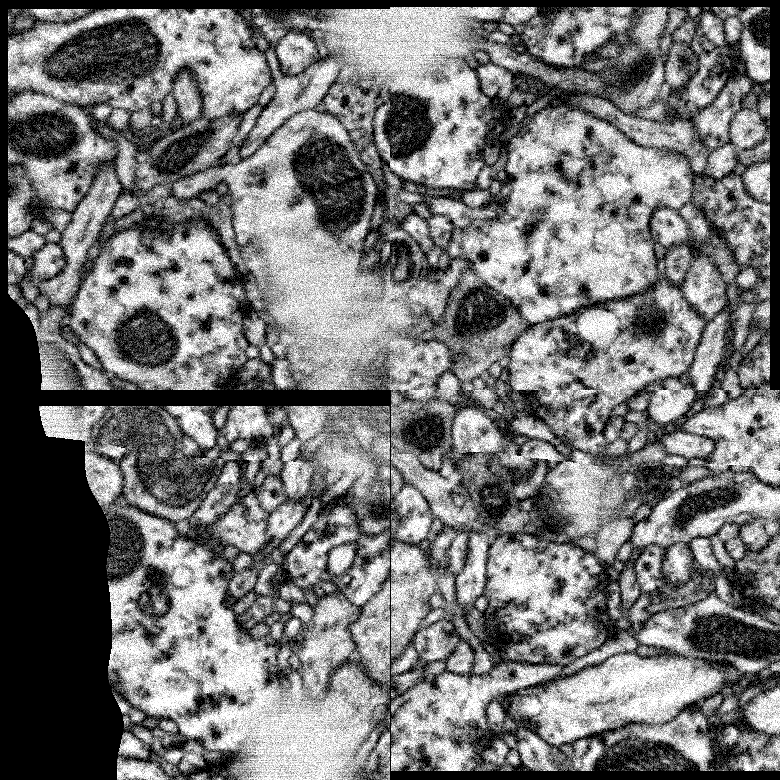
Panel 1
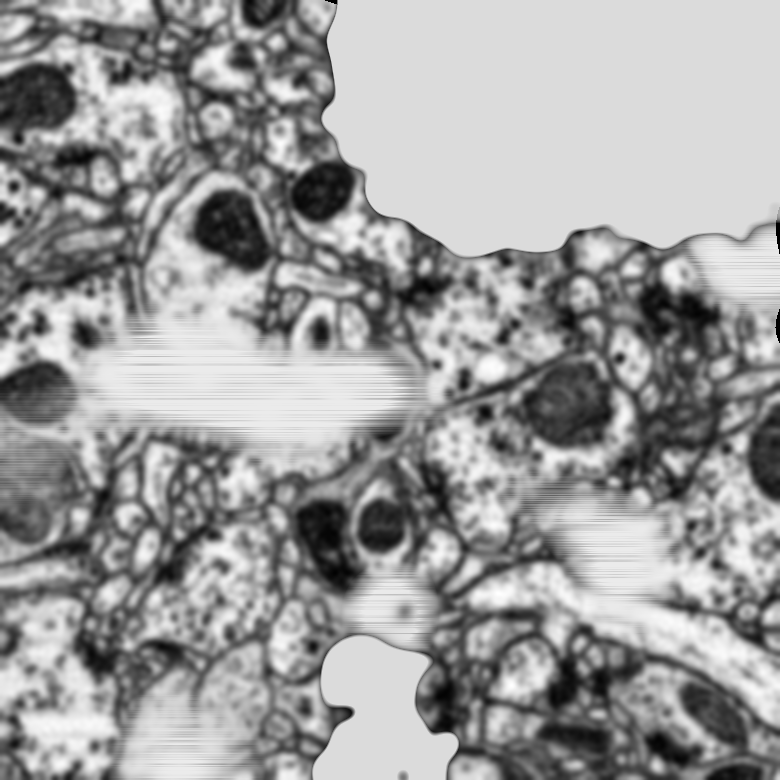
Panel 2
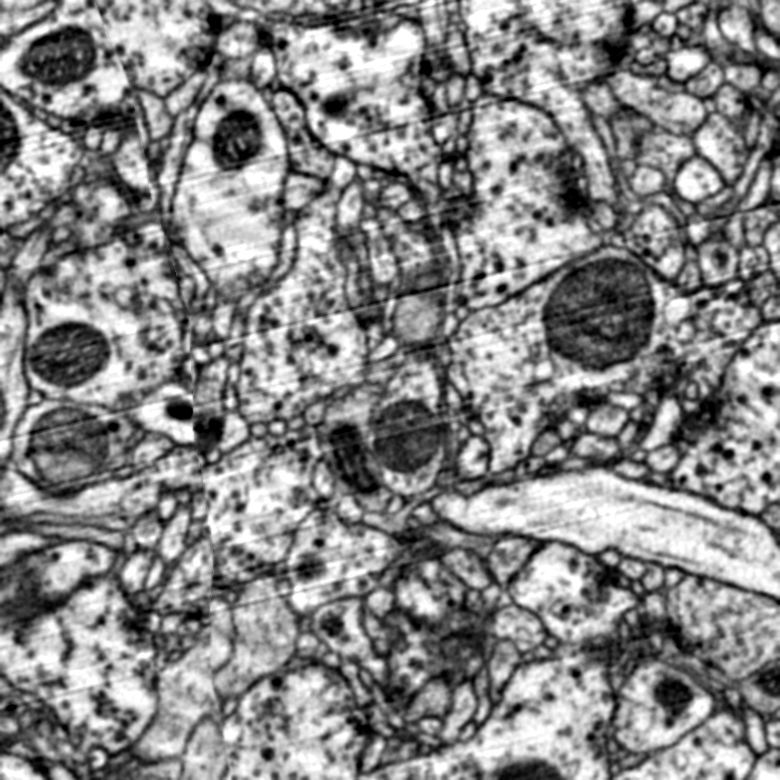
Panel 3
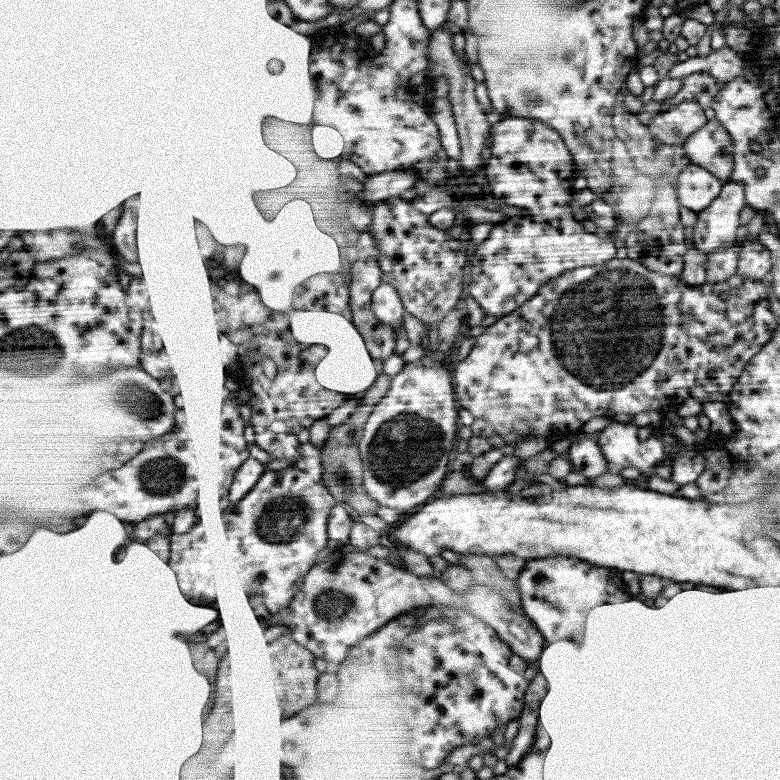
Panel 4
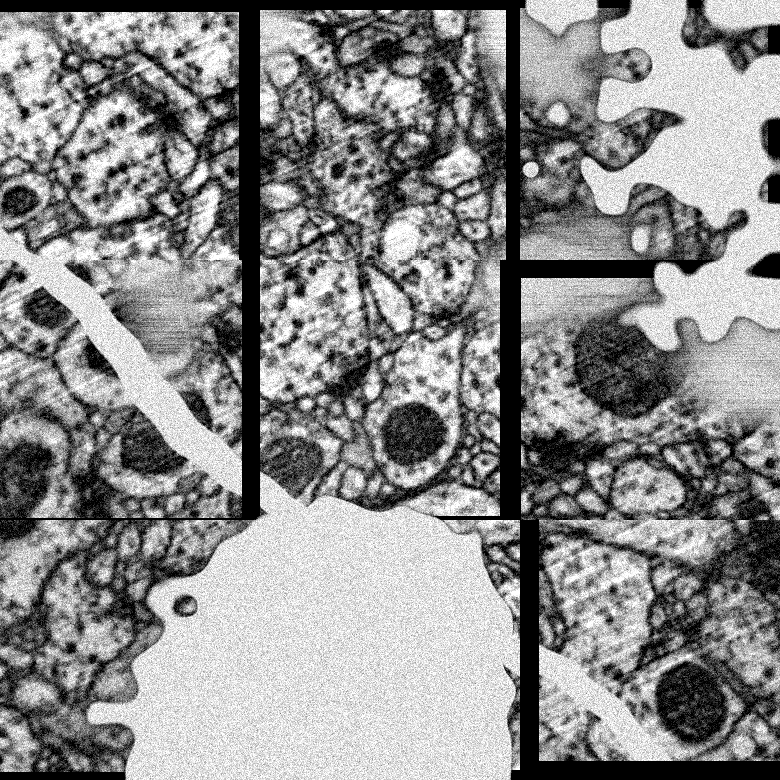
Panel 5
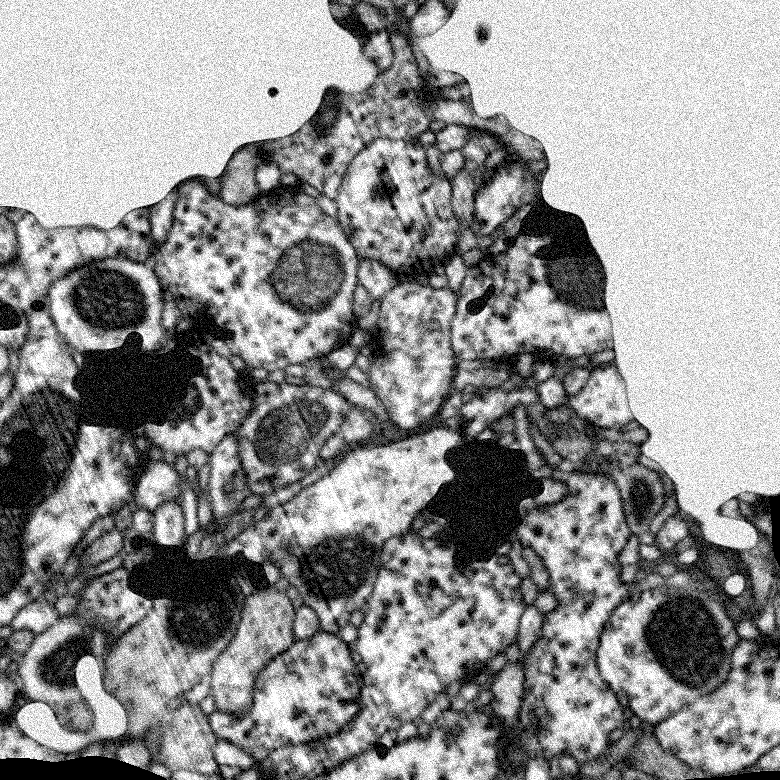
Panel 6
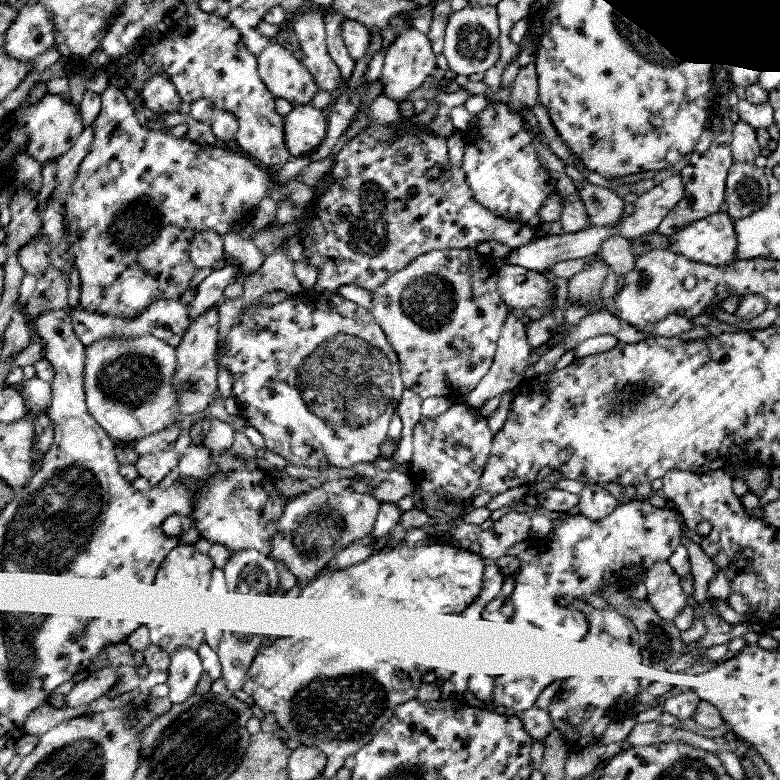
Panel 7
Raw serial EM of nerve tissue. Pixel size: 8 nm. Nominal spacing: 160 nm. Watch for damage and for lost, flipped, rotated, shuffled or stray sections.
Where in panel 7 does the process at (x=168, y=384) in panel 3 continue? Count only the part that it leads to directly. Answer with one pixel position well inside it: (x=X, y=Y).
(x=130, y=380)

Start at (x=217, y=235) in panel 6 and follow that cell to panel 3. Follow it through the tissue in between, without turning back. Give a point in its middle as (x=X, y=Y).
(x=302, y=342)

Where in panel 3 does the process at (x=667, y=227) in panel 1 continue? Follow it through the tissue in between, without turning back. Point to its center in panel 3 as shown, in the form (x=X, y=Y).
(x=544, y=4)

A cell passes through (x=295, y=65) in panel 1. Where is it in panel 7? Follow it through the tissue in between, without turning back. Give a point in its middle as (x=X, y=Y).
(x=306, y=128)

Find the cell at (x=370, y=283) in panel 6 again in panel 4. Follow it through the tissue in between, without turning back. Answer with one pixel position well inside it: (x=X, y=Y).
(x=386, y=303)

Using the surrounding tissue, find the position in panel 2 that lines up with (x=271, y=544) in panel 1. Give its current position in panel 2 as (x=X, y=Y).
(x=122, y=589)

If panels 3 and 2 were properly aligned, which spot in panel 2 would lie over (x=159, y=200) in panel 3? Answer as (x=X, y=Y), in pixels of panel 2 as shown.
(x=135, y=284)

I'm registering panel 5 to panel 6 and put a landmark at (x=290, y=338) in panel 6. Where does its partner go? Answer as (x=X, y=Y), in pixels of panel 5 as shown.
(x=302, y=374)

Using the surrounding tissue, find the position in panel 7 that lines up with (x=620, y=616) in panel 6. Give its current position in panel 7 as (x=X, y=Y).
(x=624, y=771)

